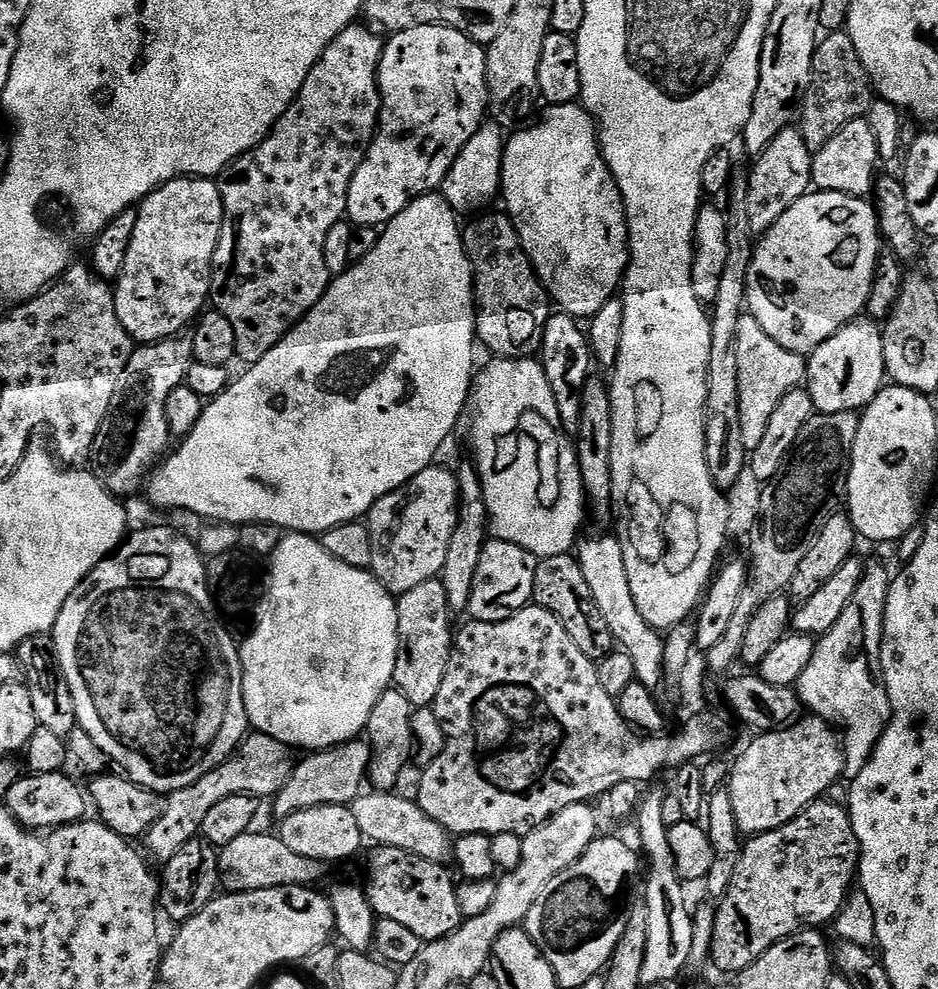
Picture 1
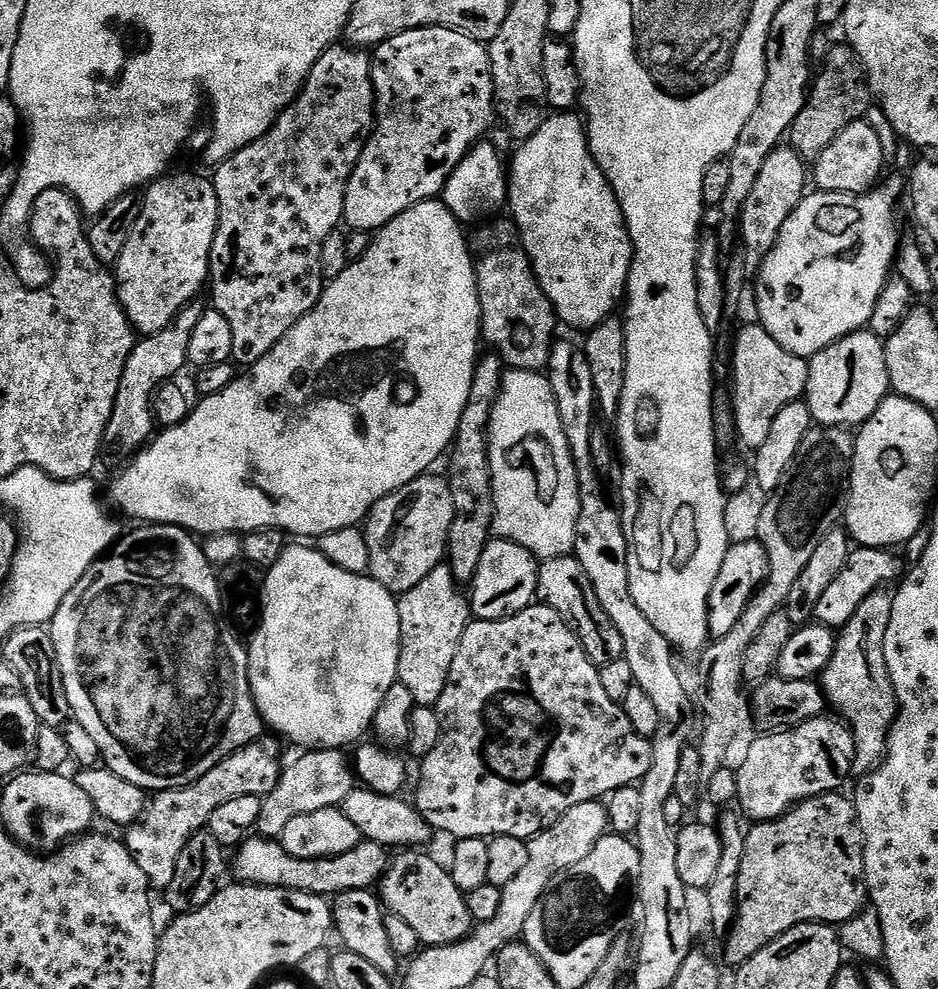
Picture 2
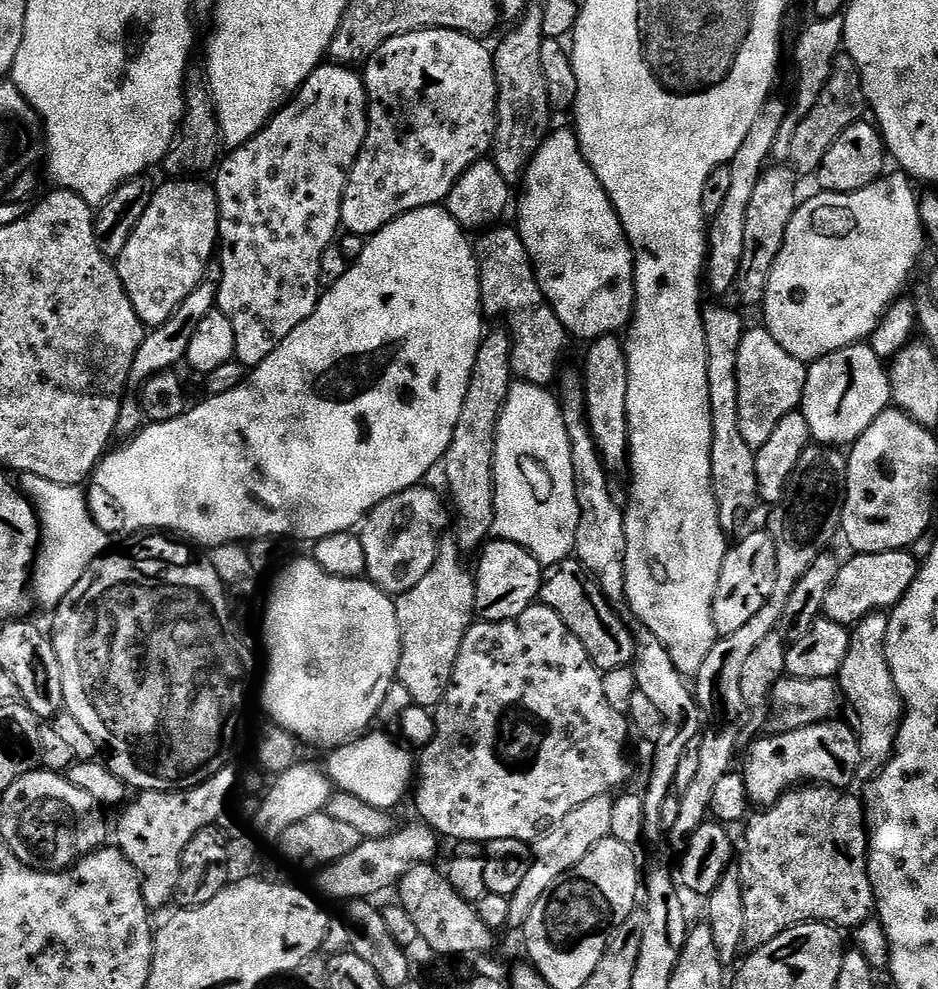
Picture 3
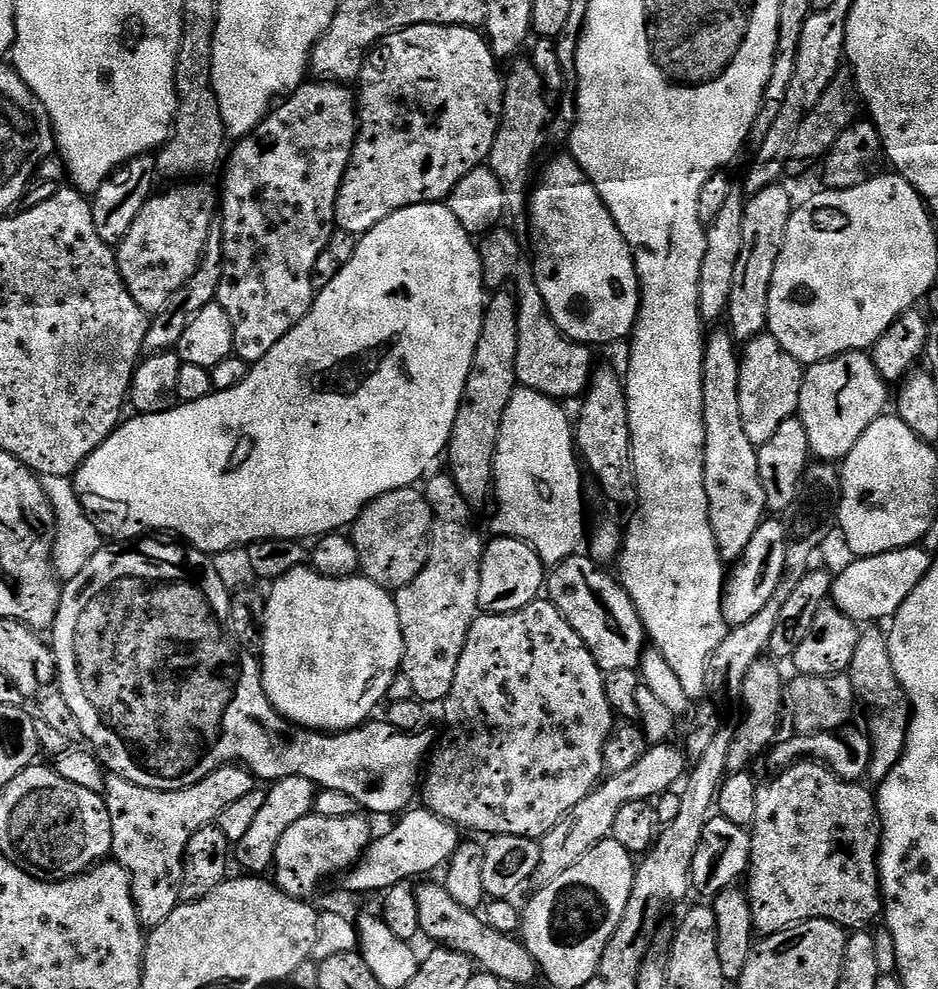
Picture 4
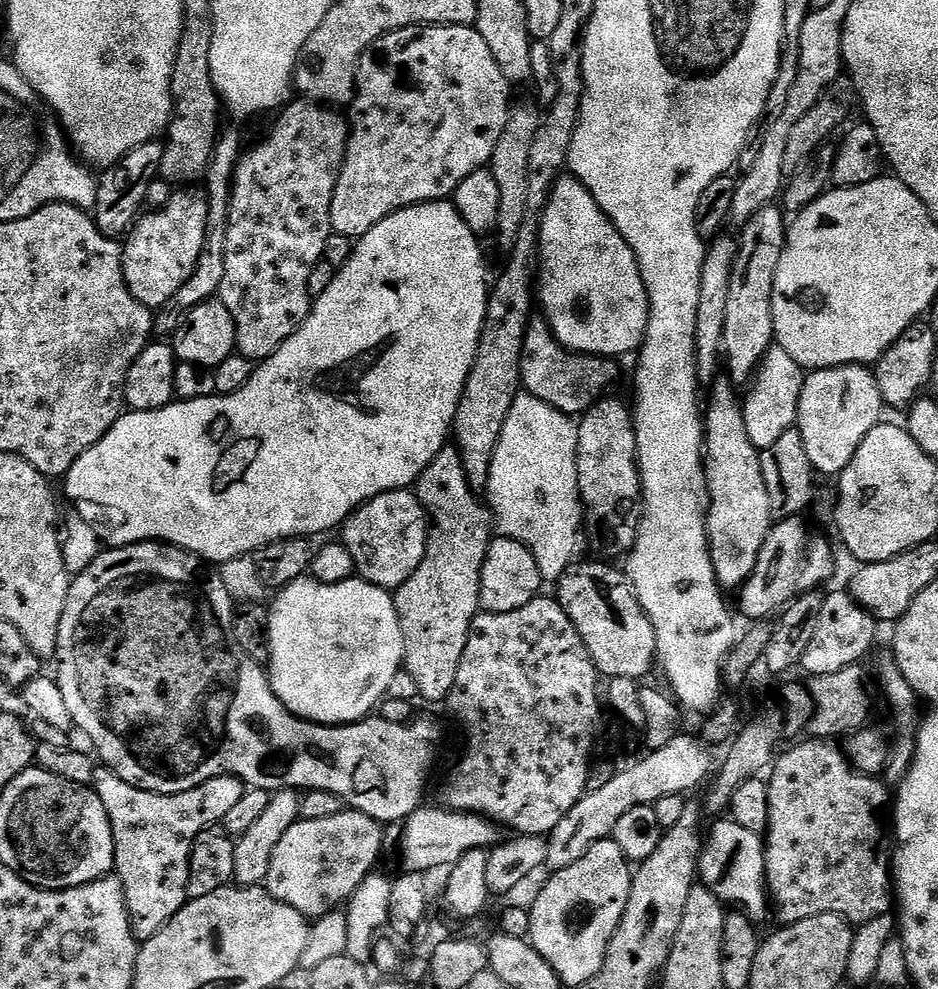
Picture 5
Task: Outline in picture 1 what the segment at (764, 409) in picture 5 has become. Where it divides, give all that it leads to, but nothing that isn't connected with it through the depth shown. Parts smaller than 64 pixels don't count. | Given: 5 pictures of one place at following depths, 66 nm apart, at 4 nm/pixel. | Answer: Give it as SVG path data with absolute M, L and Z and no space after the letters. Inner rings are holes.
M751 314L742 318L740 327L740 409L742 410L742 436L753 445L762 442L768 429L770 414L783 396L790 394L805 379L806 364L795 352L785 352L774 338L762 330L762 326Z

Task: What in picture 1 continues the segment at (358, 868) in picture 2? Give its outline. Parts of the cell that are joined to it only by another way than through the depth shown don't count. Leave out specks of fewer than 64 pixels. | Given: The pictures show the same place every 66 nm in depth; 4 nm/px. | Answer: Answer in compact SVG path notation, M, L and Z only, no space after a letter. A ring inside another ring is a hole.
M250 830L242 834L242 838L234 838L220 853L220 888L225 893L253 892L254 890L270 890L278 886L309 886L319 885L319 880L327 874L329 865L322 860L305 858L290 850L279 835L267 836L264 832Z

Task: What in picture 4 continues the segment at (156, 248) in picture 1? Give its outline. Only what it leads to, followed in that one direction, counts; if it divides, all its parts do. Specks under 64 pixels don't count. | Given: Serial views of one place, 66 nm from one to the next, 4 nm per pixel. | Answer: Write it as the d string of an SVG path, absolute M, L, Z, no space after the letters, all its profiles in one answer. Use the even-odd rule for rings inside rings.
M180 182L169 192L153 194L142 206L142 214L134 218L134 226L130 226L130 234L115 249L116 261L124 279L126 290L130 290L130 298L142 306L142 310L149 314L164 311L168 307L170 298L182 290L182 286L198 270L198 262L204 253L206 238L210 234L210 226L218 216L218 192L211 188L208 182Z

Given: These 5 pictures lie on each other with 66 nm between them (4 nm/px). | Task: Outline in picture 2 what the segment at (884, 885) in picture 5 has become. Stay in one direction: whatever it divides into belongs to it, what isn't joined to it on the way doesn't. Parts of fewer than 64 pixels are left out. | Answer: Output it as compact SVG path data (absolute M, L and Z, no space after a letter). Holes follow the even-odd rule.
M839 791L812 796L791 808L776 820L761 820L747 829L742 850L742 867L738 870L736 921L724 944L725 965L745 964L758 950L770 946L786 930L799 924L831 924L839 926L853 920L869 903L866 886L864 835L858 822L855 803Z

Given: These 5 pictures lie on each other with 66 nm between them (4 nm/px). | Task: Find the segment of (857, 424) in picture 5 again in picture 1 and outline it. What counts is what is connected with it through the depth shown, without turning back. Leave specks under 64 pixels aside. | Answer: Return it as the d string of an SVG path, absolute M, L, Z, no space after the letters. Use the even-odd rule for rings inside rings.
M857 318L838 329L806 360L806 387L817 413L859 413L868 407L885 384L884 334L881 325L871 318Z

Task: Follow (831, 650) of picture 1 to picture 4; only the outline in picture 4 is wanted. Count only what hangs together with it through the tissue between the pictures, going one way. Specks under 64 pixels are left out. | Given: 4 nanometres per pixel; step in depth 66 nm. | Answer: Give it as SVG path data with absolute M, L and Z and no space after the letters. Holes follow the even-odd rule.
M868 626L861 631L850 669L856 699L863 707L864 704L868 707L866 728L872 738L872 764L868 768L867 779L873 782L885 780L890 770L898 766L906 746L908 723L912 720L912 705L908 703L908 695L898 682L898 674L894 674L894 666L890 662L887 635L879 632L878 628Z

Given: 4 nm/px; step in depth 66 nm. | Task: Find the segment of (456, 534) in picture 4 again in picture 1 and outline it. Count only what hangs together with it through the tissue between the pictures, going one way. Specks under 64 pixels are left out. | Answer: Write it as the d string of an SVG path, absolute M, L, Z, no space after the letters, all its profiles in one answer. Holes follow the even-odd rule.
M427 580L422 582L422 586L414 586L414 590L399 593L396 609L400 652L396 655L392 683L406 694L406 698L410 698L413 709L435 705L454 651L454 611L447 601L442 580Z

